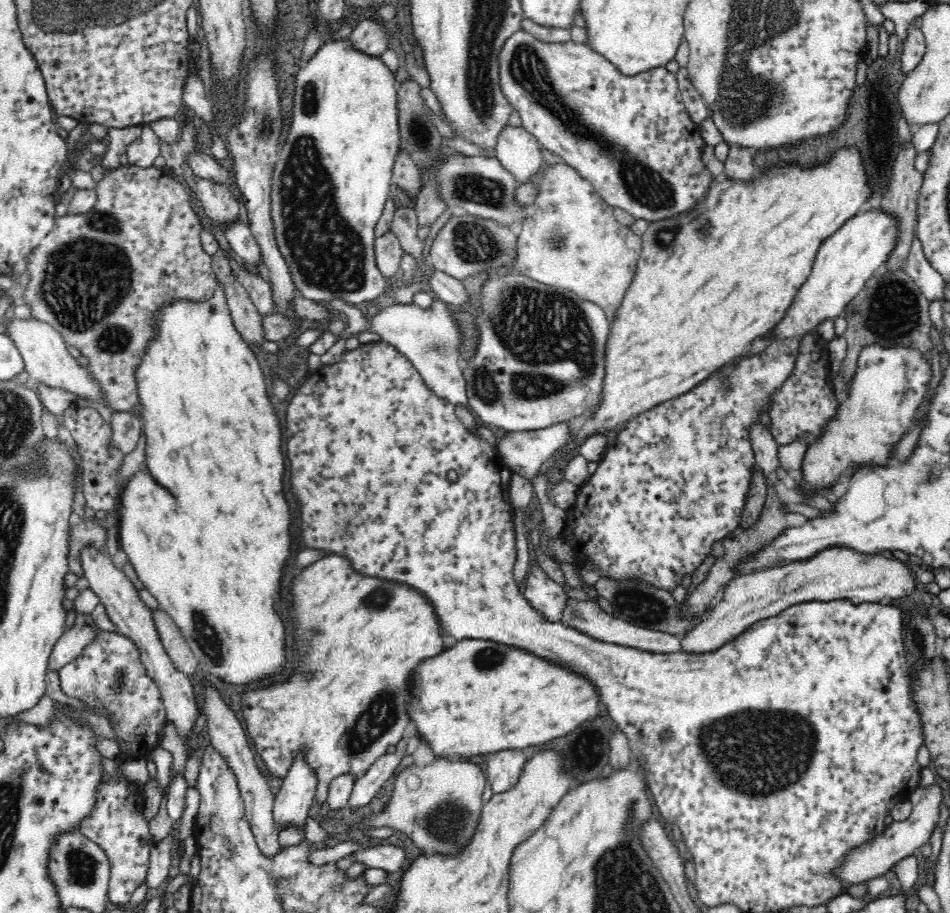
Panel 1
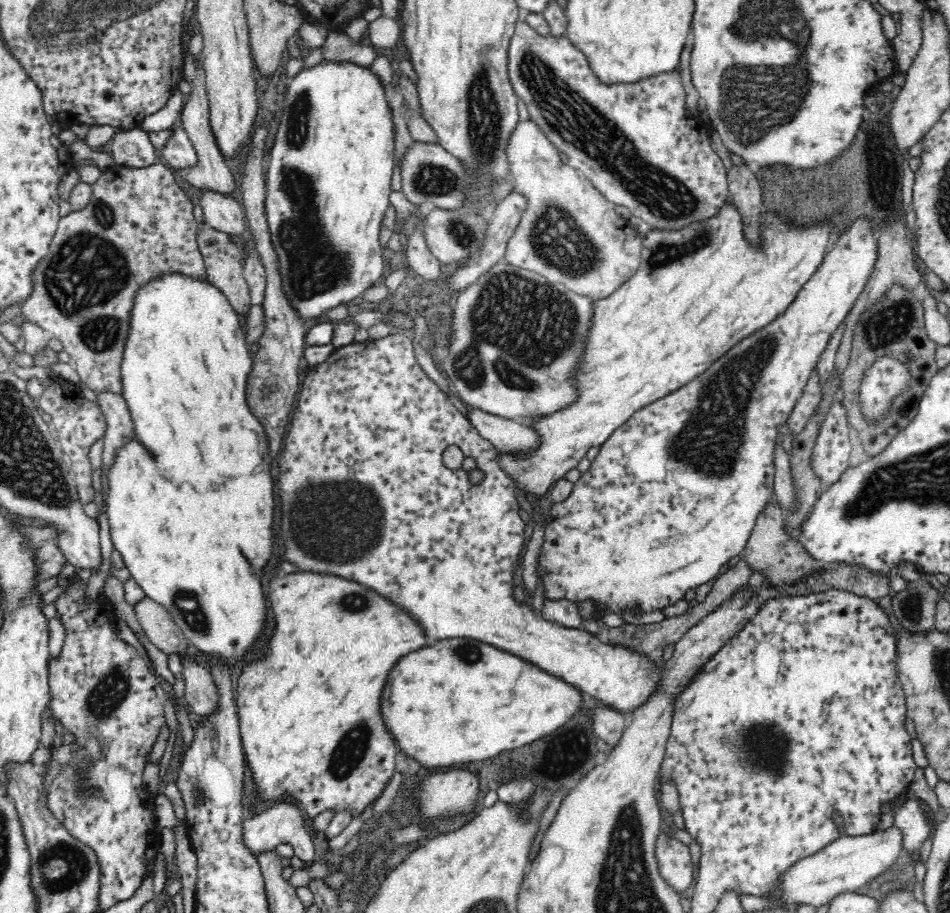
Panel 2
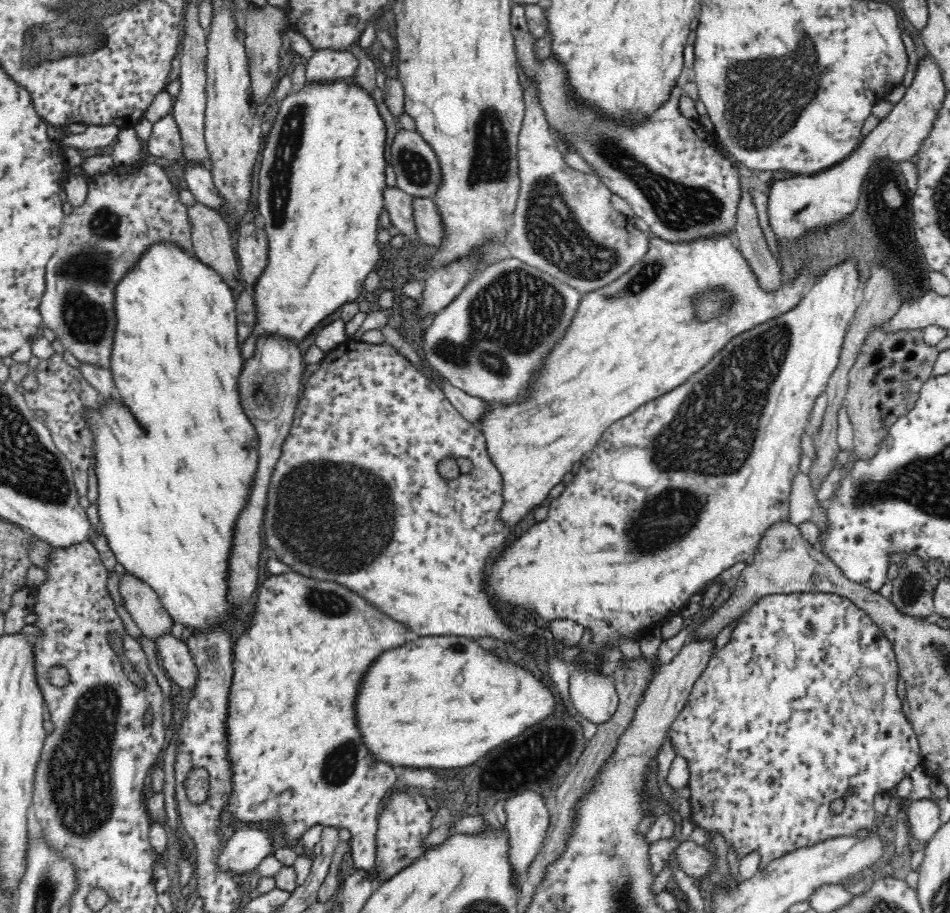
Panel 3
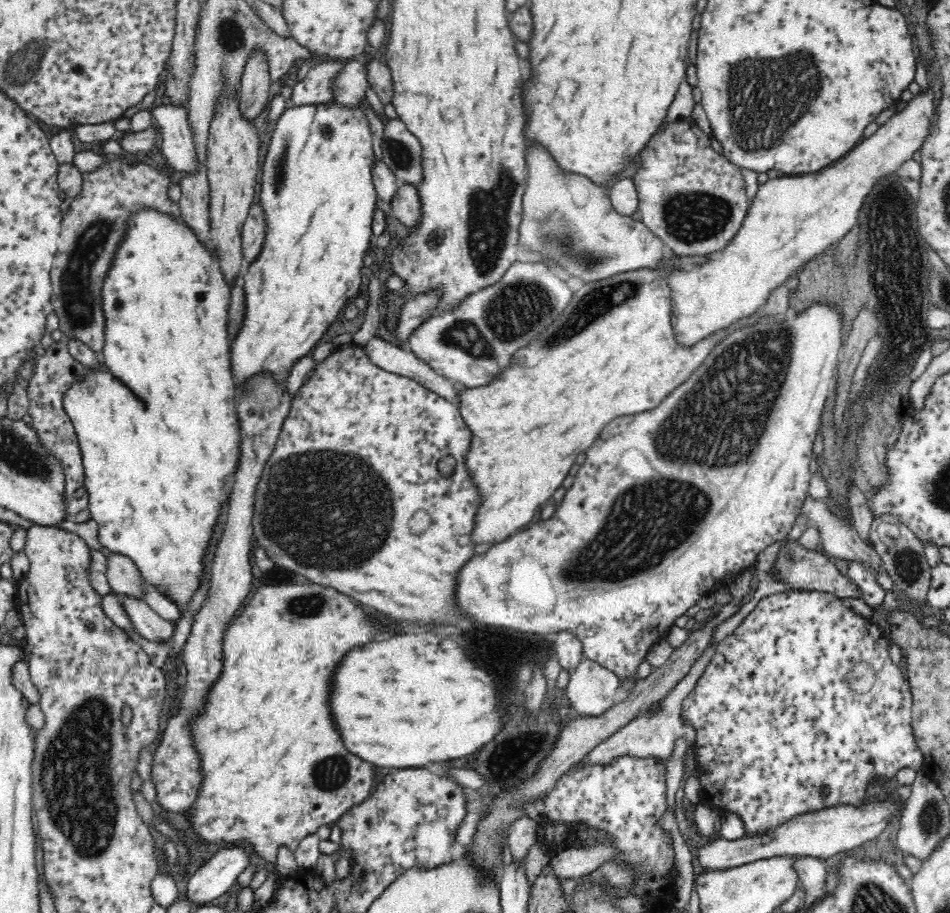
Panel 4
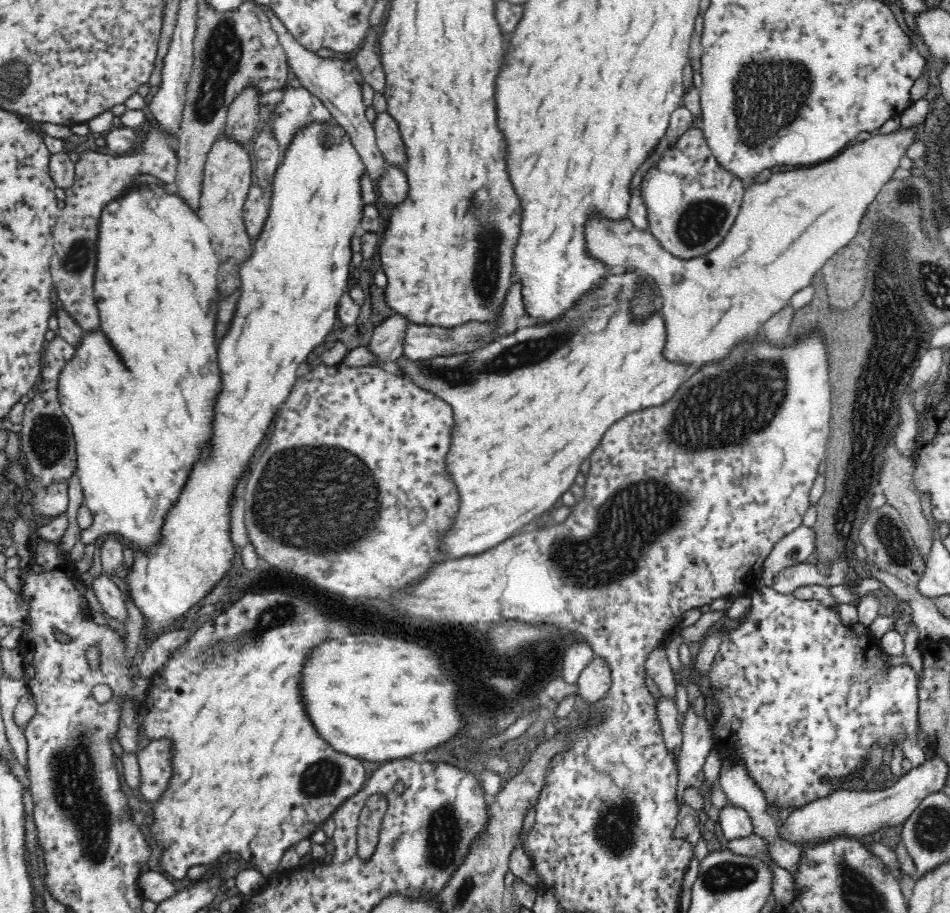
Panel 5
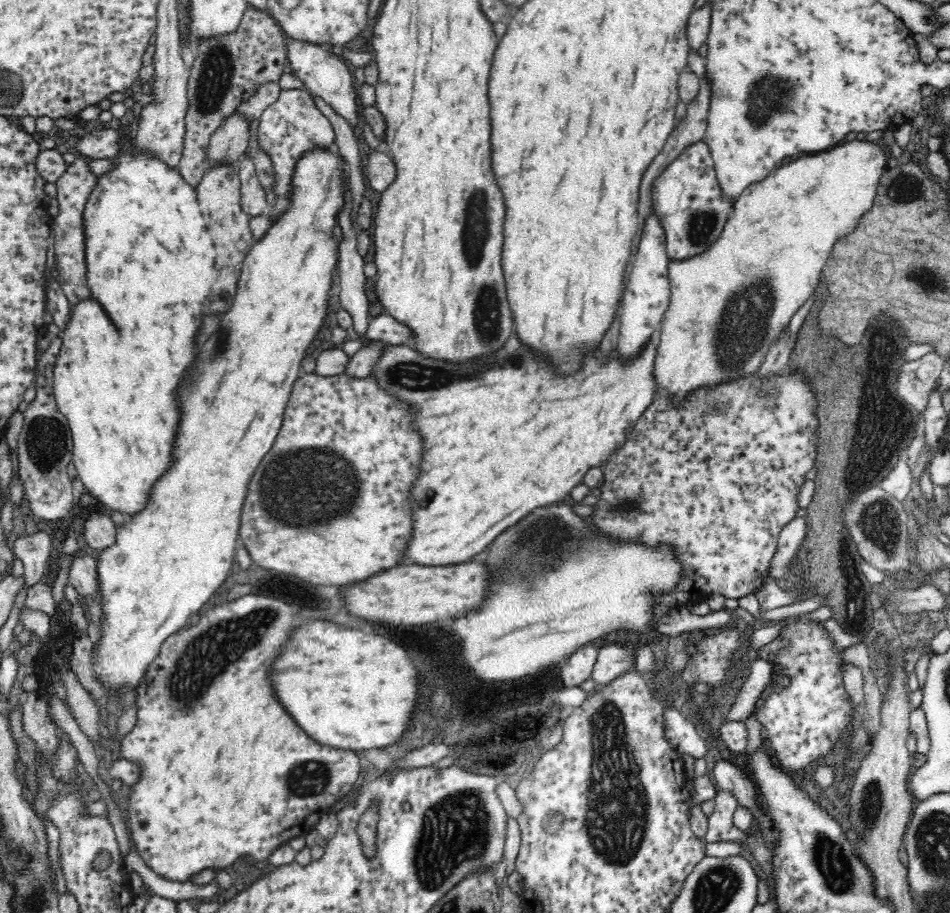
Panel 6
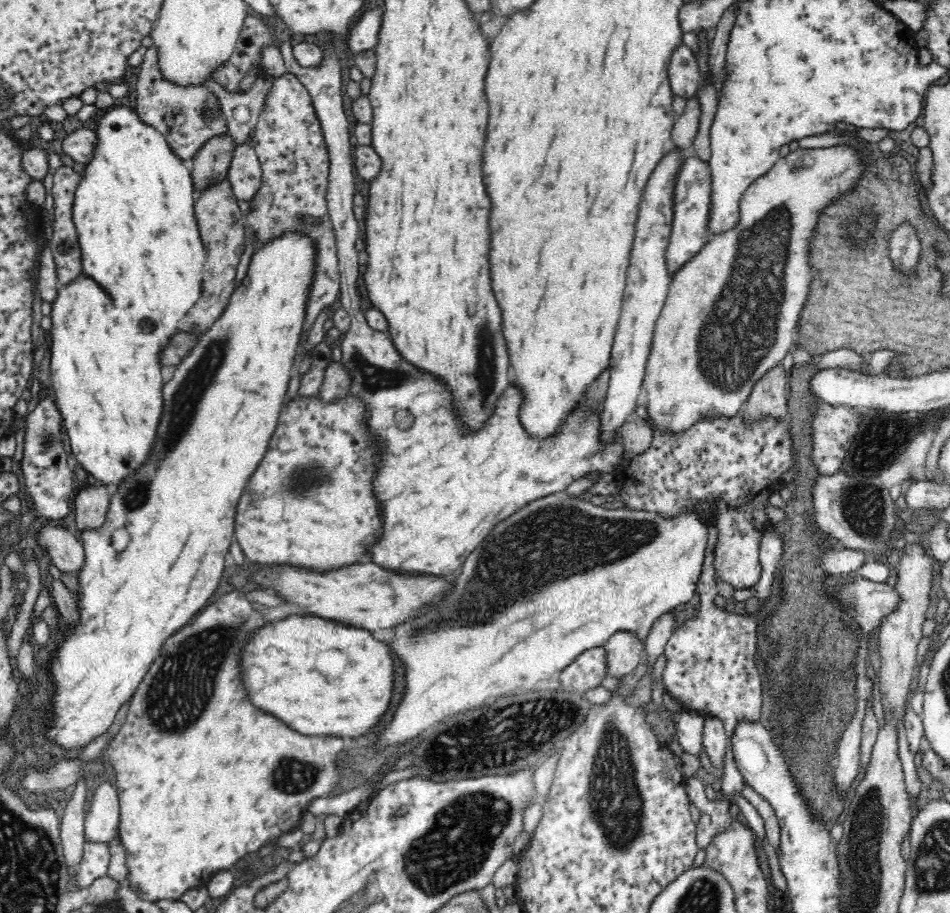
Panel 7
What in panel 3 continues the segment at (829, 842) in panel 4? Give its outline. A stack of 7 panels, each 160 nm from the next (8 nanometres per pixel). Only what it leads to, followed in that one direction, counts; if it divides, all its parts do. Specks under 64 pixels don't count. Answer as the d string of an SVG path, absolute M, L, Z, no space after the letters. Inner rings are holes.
M689 839L682 841L672 852L672 861L681 874L689 878L699 878L706 874L714 859L710 857L709 849L697 845Z

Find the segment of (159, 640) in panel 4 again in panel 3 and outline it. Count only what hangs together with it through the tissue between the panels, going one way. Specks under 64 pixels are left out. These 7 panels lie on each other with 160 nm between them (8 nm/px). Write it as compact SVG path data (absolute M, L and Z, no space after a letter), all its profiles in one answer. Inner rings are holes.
M168 634L156 643L156 650L160 653L164 670L170 680L178 684L182 690L192 694L196 690L200 675L187 644Z

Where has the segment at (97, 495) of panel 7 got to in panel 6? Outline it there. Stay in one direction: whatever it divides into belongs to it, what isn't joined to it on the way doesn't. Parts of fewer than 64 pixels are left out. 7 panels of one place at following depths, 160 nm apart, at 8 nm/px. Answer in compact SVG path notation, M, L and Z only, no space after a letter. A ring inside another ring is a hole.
M89 511L84 520L84 540L88 543L88 550L97 553L116 544L117 527L108 513Z

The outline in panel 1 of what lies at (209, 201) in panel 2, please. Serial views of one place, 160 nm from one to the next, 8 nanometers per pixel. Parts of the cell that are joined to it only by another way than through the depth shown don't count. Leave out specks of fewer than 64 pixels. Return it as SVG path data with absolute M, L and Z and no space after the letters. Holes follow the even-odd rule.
M238 220L236 224L232 224L230 229L225 229L225 236L228 243L236 252L238 258L242 258L244 262L259 273L265 273L264 259L262 259L262 251L248 225Z

